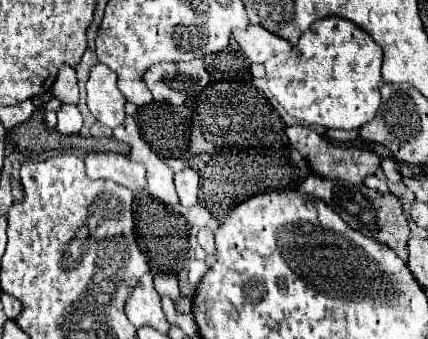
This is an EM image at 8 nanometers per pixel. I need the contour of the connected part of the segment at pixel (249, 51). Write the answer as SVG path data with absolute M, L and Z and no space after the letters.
M248 26L246 30L234 30L232 36L240 44L242 52L254 64L266 62L266 28L262 26Z

